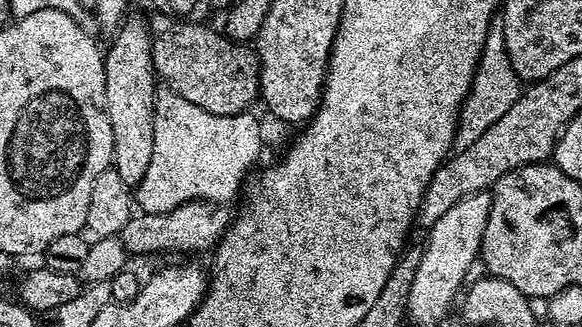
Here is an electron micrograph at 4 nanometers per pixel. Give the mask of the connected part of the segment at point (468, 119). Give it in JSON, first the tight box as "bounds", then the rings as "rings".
{"bounds":[454,19,523,152],"rings":[[[495,19],[486,35],[484,51],[478,60],[478,69],[474,73],[474,81],[470,85],[470,94],[458,112],[458,131],[454,136],[455,152],[468,149],[476,139],[492,126],[523,93],[523,82],[518,80],[516,71],[512,71],[512,63],[508,59],[508,51],[504,47],[504,31],[501,20]]]}

